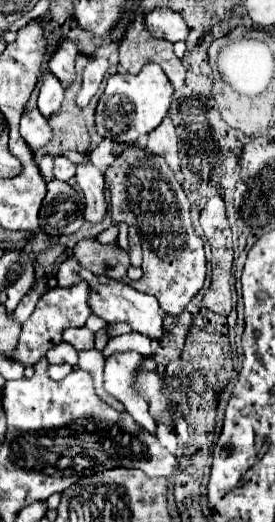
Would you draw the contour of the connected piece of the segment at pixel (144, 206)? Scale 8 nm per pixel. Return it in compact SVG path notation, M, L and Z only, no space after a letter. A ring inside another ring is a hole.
M132 145L106 169L106 183L112 191L110 211L114 223L136 225L142 237L142 279L124 279L140 293L154 295L166 315L178 317L198 295L206 279L206 251L200 235L194 231L190 217L190 201L182 191L172 169L158 155L146 153Z

